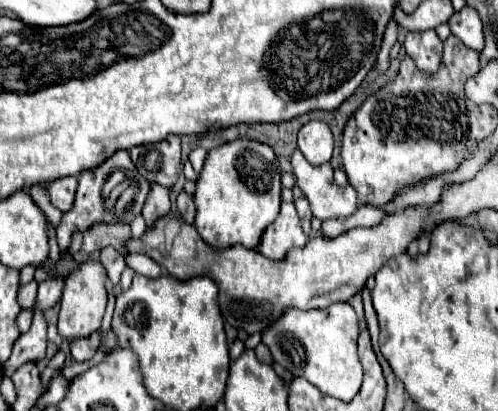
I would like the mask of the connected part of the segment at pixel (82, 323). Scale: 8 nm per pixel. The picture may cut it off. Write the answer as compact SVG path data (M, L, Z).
M89 261L83 263L77 271L73 271L65 279L63 295L59 301L59 321L57 321L57 331L63 339L79 339L79 337L89 337L91 333L99 331L105 307L107 307L107 289L105 289L107 273L99 261Z

